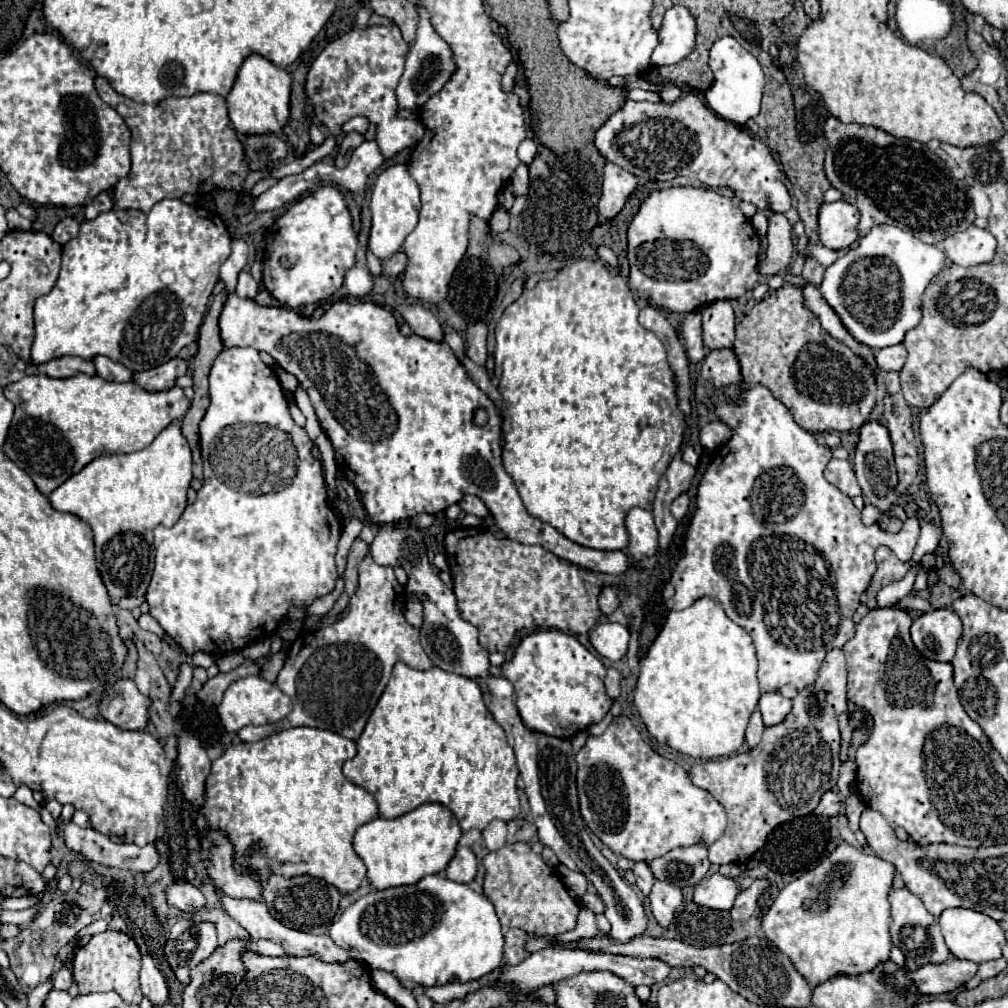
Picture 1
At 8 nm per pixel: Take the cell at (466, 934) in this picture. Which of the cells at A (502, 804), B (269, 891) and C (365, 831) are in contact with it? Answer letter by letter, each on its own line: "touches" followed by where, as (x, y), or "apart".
A: apart
B: touches (332, 923)
C: touches (407, 884)

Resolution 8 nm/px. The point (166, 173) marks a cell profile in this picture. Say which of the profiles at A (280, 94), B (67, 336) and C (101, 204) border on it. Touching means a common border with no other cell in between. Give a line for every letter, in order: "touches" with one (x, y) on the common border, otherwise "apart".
A: touches (230, 120)
B: touches (150, 208)
C: touches (112, 200)

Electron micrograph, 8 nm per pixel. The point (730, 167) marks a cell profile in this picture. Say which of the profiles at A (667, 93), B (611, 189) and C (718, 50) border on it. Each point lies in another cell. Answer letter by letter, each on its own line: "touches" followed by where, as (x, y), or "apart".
A: touches (675, 101)
B: touches (625, 169)
C: touches (721, 115)

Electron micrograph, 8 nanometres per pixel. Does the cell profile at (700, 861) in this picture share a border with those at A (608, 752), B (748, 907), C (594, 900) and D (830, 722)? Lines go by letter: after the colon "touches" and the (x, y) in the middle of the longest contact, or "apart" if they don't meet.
A: touches (676, 848)
B: apart
C: apart
D: touches (708, 856)

